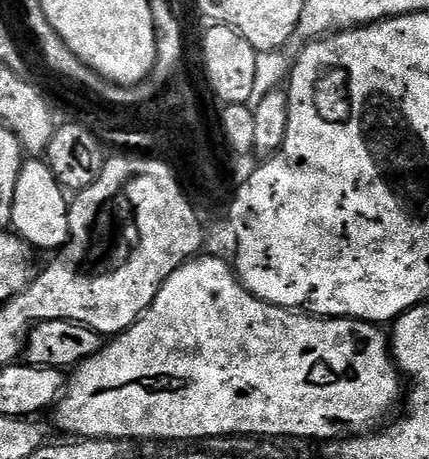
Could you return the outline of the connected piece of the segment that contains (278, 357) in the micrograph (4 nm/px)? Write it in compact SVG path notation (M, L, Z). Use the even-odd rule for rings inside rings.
M194 257L190 259L189 262L184 263L179 269L175 269L175 273L171 273L171 277L167 277L167 281L159 289L155 301L151 301L151 305L143 314L141 314L141 318L137 320L135 325L131 325L112 341L106 342L99 353L95 353L87 361L83 361L79 364L78 367L72 368L71 374L68 376L65 385L65 390L61 392L61 398L57 400L55 410L52 412L52 415L54 414L53 419L57 422L58 429L66 431L66 433L69 434L66 436L79 439L119 439L122 441L134 441L133 439L206 439L206 441L212 441L214 439L223 439L226 437L250 437L249 435L270 435L271 438L277 439L282 435L285 439L325 439L324 441L340 441L354 435L364 435L372 432L374 428L384 424L386 420L394 414L394 412L392 413L393 406L396 405L397 398L399 398L399 403L399 400L403 395L403 387L401 391L401 383L403 384L403 379L398 372L397 364L393 361L390 340L387 338L386 332L385 335L381 332L384 330L378 329L372 323L365 323L362 319L318 317L308 313L298 313L296 310L288 307L276 307L270 303L264 303L262 299L255 297L241 284L240 279L237 277L236 270L234 270L230 264L228 267L228 265L221 259L205 258L206 257Z

